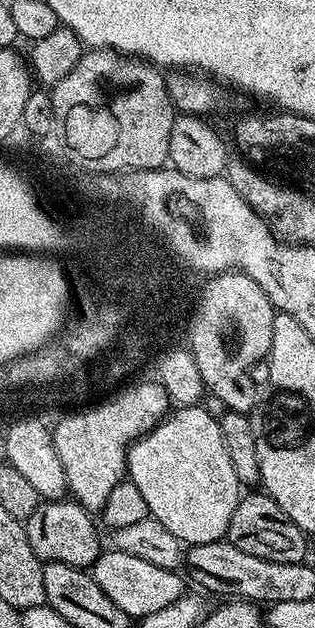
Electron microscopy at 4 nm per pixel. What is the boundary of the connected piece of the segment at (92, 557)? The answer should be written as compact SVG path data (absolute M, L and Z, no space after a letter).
M74 500L40 501L37 512L33 512L33 516L29 516L25 523L29 548L33 548L35 555L43 562L60 562L70 566L90 568L94 566L101 553L101 545L99 546L100 527L97 525L97 522L97 527L95 527L95 522L91 518L94 518L92 511L86 510L80 502Z

